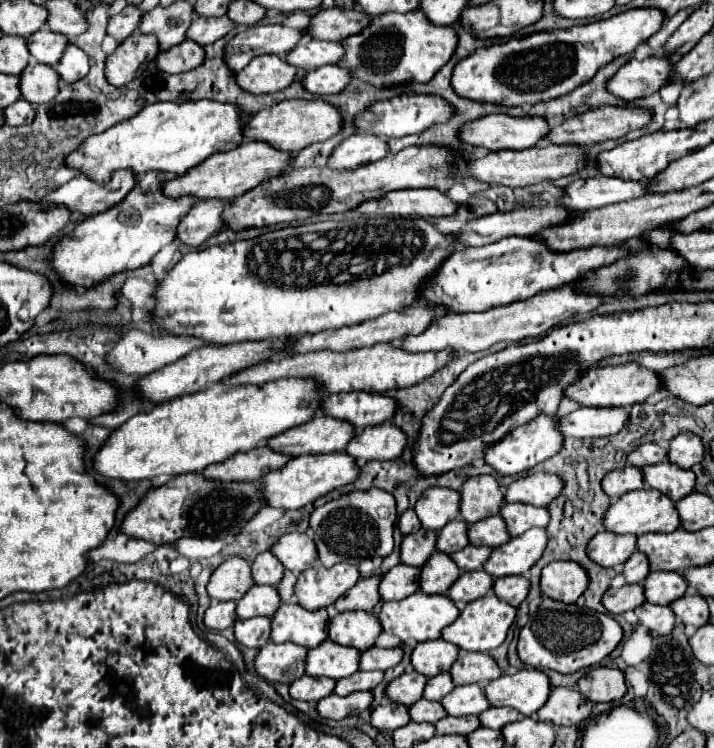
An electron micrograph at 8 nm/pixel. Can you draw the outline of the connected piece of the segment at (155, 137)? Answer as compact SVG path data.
M211 100L181 104L157 102L105 132L85 138L71 154L67 154L65 166L99 184L109 182L115 170L131 170L133 174L155 170L160 173L161 180L166 180L170 176L183 176L191 166L197 166L215 152L239 146L243 142L243 138L239 138L239 126L239 112L231 104Z

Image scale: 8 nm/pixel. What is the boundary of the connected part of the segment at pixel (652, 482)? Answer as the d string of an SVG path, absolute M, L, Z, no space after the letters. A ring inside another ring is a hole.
M665 460L661 464L643 466L643 482L649 488L655 488L661 494L669 496L673 502L677 502L693 492L695 474L691 470L683 470L673 462Z

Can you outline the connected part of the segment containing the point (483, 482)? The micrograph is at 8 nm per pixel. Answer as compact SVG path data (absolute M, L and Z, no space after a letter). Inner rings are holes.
M469 476L461 488L459 514L467 524L499 514L503 492L493 476Z

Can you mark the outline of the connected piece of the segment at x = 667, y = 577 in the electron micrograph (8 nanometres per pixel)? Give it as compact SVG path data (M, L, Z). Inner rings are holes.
M649 572L645 578L643 594L651 604L667 606L675 598L681 598L687 590L687 582L679 572Z

